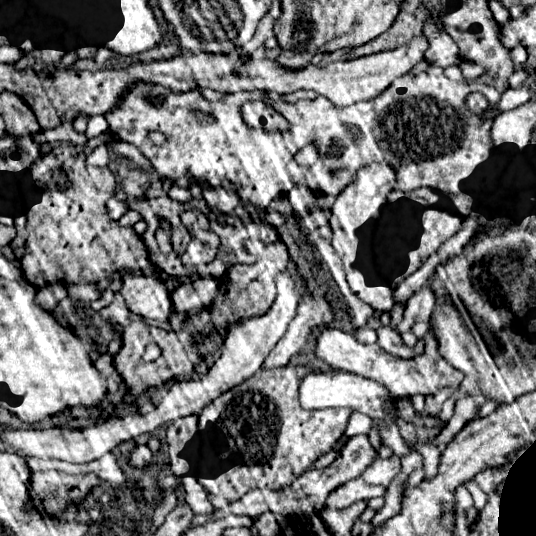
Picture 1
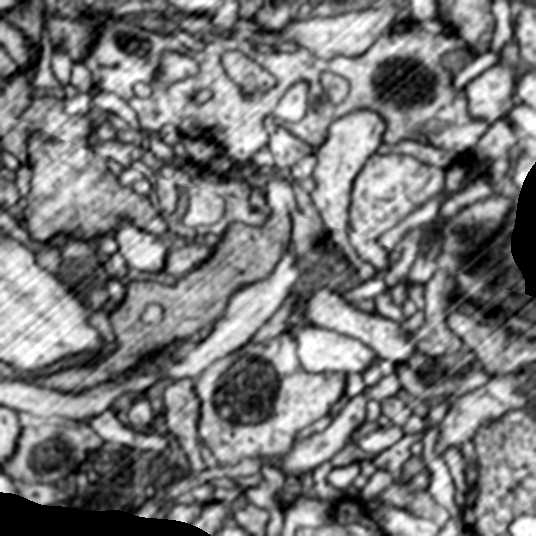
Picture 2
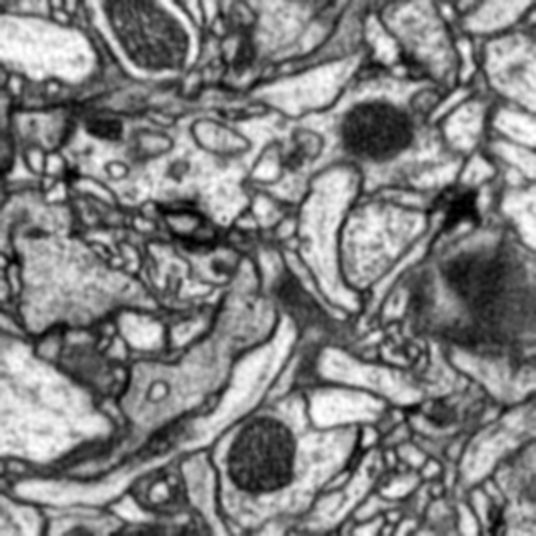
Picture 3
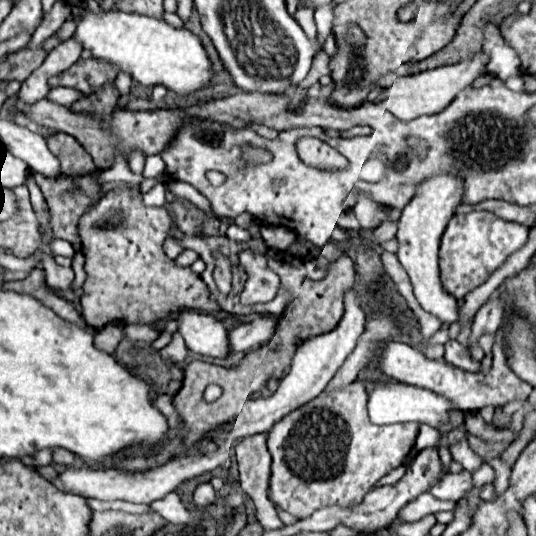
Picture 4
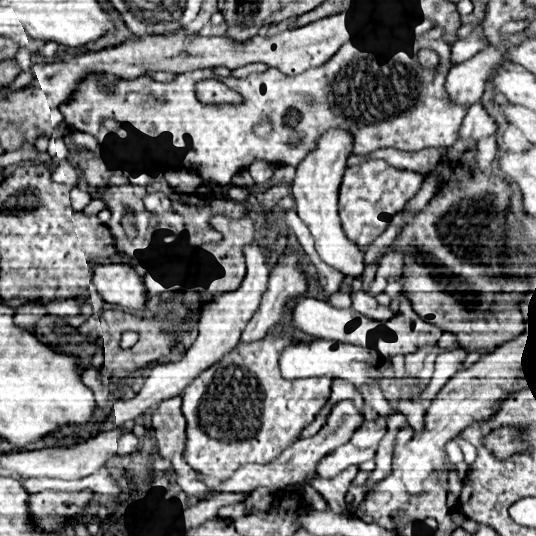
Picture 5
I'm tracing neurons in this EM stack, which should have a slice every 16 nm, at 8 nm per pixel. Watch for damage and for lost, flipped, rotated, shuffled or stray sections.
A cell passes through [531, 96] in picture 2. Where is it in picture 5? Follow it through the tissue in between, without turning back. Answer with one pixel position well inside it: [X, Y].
[525, 90]

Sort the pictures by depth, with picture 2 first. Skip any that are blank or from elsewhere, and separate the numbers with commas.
2, 3, 4, 1, 5

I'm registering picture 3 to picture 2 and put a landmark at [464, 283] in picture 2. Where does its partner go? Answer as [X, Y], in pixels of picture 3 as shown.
[438, 314]

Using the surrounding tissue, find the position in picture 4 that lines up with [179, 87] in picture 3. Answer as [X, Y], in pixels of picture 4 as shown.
[285, 101]

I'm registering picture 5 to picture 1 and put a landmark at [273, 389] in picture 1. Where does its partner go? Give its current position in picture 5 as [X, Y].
[253, 363]

